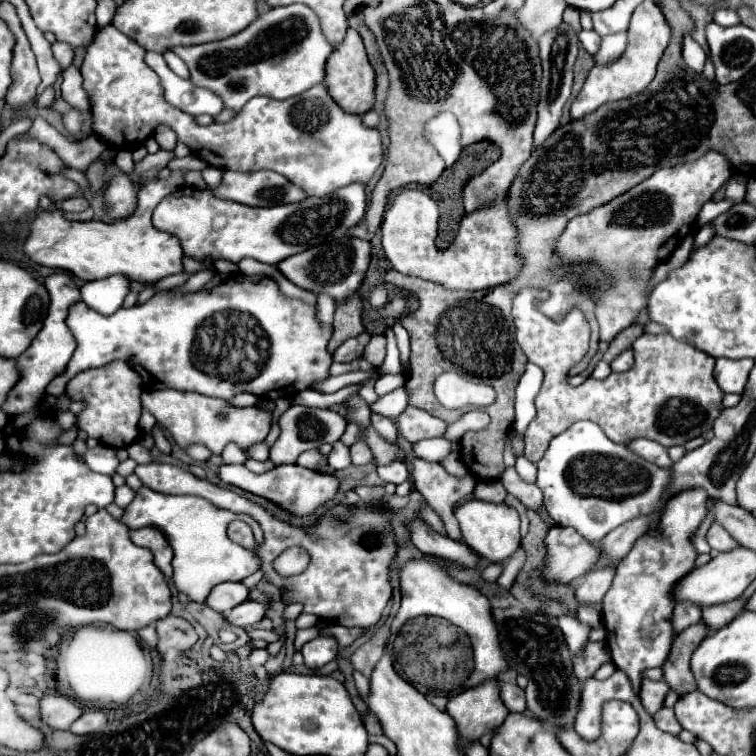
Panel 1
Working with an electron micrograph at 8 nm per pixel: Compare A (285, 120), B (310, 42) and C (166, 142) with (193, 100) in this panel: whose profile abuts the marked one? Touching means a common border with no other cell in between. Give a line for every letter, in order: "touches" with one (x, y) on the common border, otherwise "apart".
A: touches (163, 90)
B: touches (208, 90)
C: apart

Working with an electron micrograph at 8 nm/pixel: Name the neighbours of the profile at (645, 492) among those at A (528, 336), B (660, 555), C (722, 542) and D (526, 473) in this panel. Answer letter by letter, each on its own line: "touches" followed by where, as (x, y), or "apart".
A: touches (573, 424)
B: touches (665, 505)
C: apart
D: touches (536, 473)

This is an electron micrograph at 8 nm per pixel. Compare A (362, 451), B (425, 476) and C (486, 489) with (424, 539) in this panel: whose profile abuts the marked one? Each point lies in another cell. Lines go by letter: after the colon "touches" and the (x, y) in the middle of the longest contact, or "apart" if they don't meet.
A: apart
B: touches (453, 538)
C: apart

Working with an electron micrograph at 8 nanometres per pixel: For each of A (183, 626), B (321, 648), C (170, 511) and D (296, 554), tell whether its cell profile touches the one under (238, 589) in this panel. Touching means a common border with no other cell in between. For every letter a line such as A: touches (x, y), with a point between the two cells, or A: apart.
A: apart
B: apart
C: touches (218, 584)
D: apart

